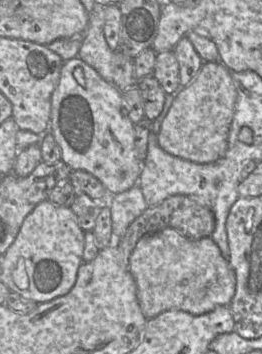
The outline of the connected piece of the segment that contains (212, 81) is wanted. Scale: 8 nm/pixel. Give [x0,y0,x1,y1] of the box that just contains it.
[157,61,237,163]

